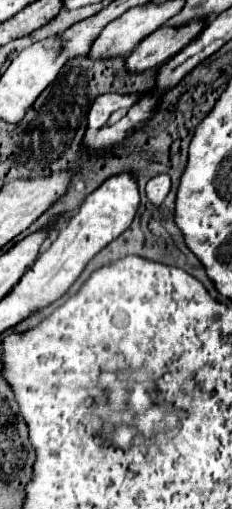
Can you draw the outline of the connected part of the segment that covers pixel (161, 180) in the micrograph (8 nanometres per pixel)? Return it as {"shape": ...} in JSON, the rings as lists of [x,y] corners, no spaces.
{"shape":[[[156,175],[146,183],[146,197],[152,205],[160,205],[164,197],[170,191],[170,177],[168,175]]]}

